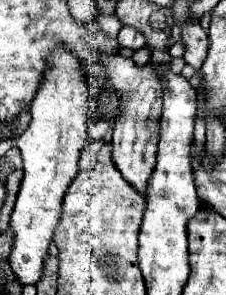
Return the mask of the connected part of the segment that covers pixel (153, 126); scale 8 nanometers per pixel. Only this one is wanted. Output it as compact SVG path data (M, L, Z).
M101 56L105 70L109 72L109 84L121 88L123 116L113 128L113 164L121 176L145 198L149 176L157 164L157 142L159 142L159 118L163 106L163 82L157 66L149 60L145 66L137 66L133 58Z

